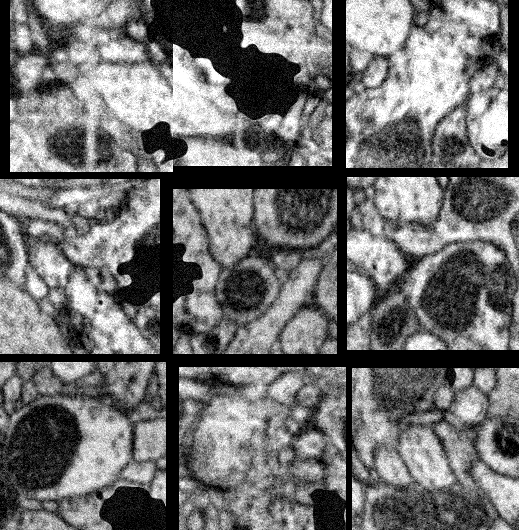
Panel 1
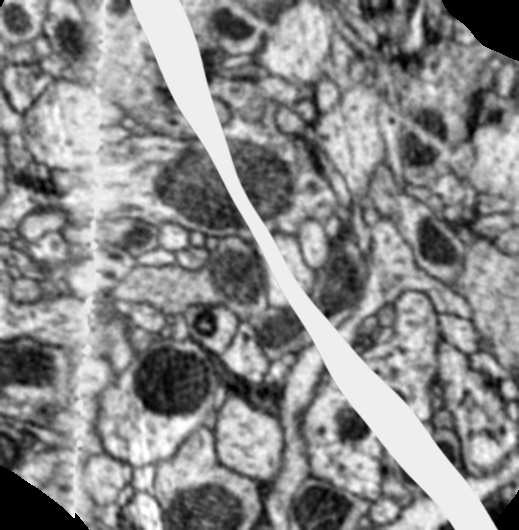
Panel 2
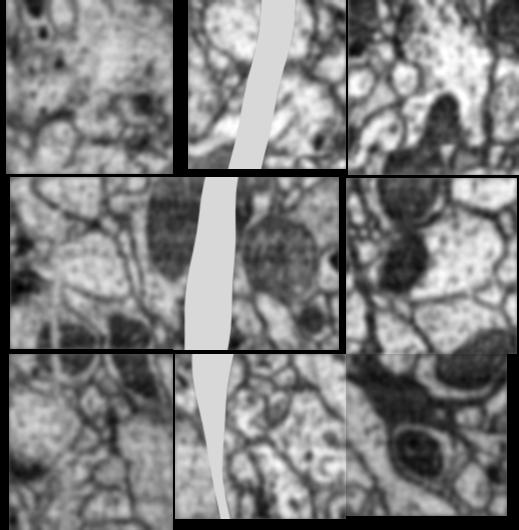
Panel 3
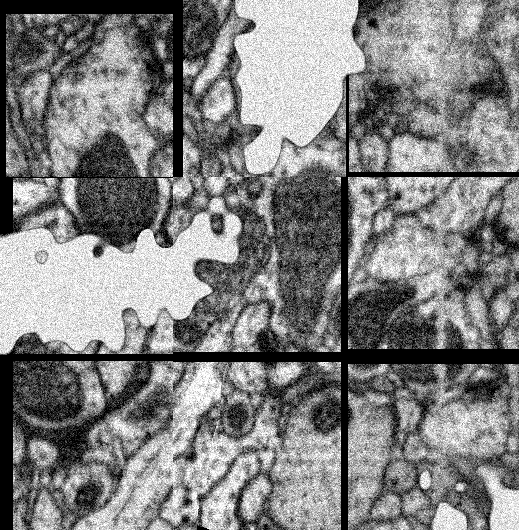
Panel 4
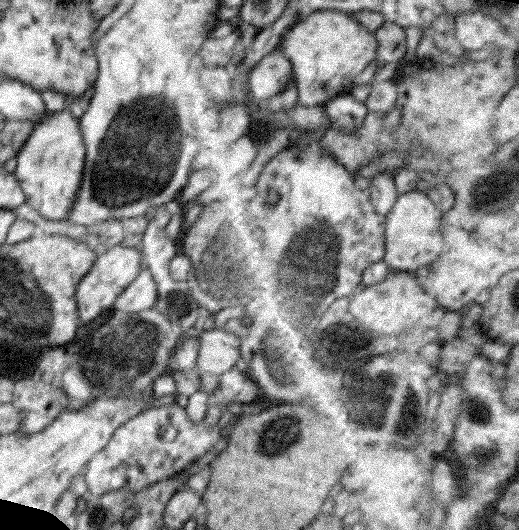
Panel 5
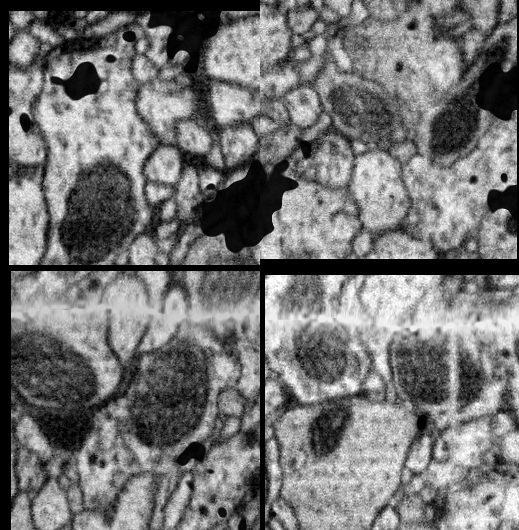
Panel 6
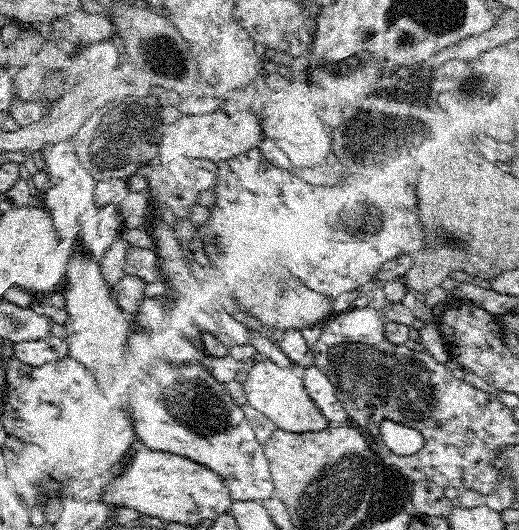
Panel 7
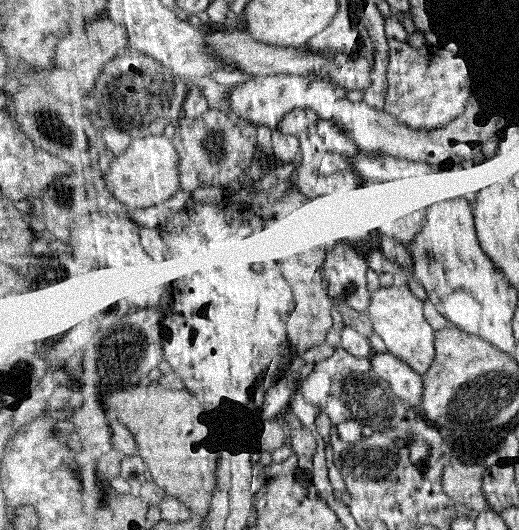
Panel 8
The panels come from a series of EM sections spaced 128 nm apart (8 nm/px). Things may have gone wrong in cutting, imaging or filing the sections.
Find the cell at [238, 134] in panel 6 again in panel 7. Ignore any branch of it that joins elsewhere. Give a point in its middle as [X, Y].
[140, 262]

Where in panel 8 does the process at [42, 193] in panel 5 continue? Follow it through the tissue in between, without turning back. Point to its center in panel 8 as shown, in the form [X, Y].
[510, 212]

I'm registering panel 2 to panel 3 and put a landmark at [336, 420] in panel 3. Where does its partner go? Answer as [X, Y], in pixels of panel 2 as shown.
[343, 418]

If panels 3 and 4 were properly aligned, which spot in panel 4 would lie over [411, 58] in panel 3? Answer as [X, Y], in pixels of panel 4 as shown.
[143, 87]

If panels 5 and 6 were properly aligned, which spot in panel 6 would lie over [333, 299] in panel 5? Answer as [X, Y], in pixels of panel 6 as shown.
[342, 293]

